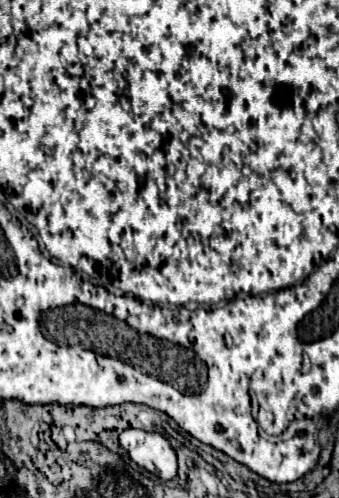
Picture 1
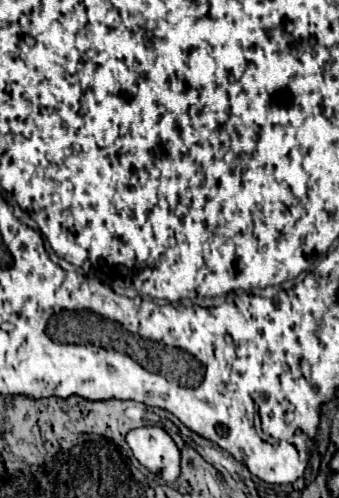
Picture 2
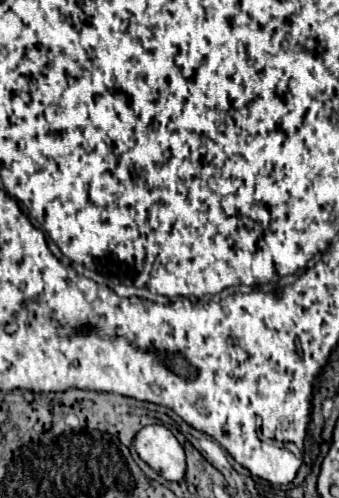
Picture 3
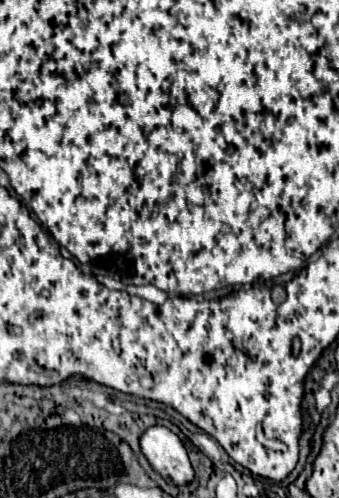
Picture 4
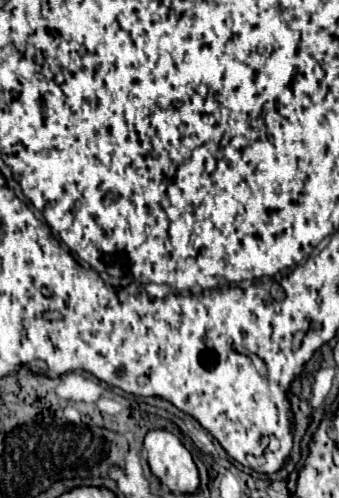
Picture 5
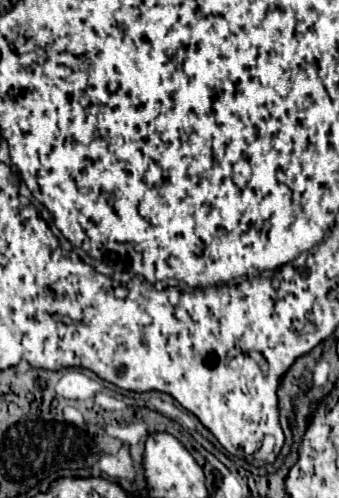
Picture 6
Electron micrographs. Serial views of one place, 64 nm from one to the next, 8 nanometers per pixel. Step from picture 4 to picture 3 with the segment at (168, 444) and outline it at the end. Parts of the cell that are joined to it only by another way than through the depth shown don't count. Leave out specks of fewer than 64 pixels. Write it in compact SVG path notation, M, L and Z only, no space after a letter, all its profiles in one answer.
M160 424L142 428L134 440L136 452L162 478L182 482L186 476L186 454L176 436Z

